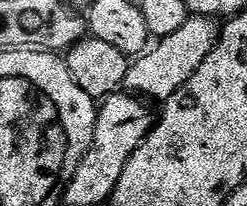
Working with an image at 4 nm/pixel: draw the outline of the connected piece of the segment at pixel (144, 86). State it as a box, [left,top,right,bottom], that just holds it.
[123,16,221,103]

